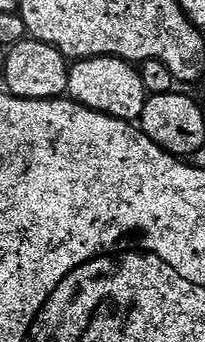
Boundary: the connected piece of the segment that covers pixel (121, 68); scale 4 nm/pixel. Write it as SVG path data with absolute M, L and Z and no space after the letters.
M85 57L68 70L67 96L95 113L117 117L119 121L139 122L149 94L144 90L140 70L120 57Z

